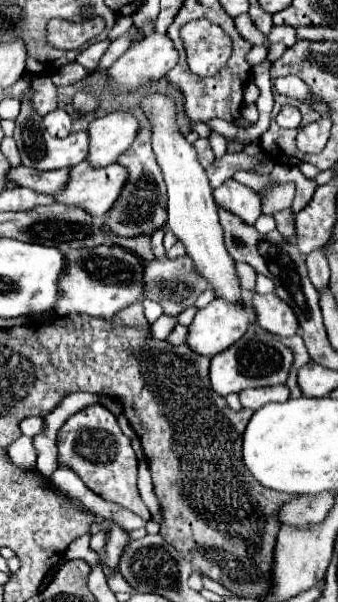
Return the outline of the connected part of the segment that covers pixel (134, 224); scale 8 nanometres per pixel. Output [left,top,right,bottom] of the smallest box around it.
[104,125,166,237]

